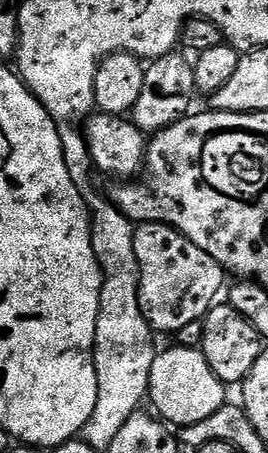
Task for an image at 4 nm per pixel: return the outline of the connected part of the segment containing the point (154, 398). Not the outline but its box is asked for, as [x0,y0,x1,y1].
[147,347,228,427]

